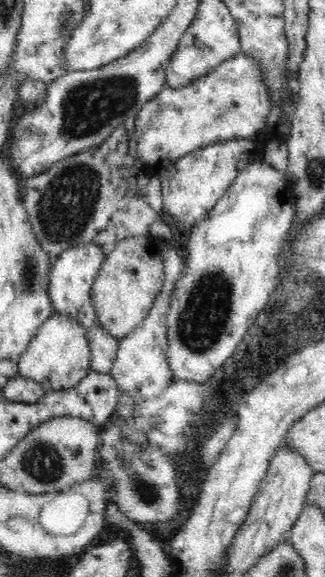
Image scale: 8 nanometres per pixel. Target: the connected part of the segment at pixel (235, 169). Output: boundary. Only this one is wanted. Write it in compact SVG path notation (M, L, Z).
M225 140L189 152L177 160L163 176L158 177L162 183L164 212L175 216L188 228L203 222L237 176L257 160L255 150L255 140Z

